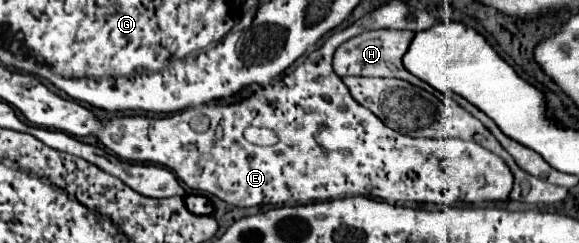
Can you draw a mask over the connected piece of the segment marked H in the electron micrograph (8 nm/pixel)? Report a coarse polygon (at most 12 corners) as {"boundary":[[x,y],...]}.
{"boundary":[[366,30],[334,54],[338,76],[416,80],[402,66],[414,32]]}

